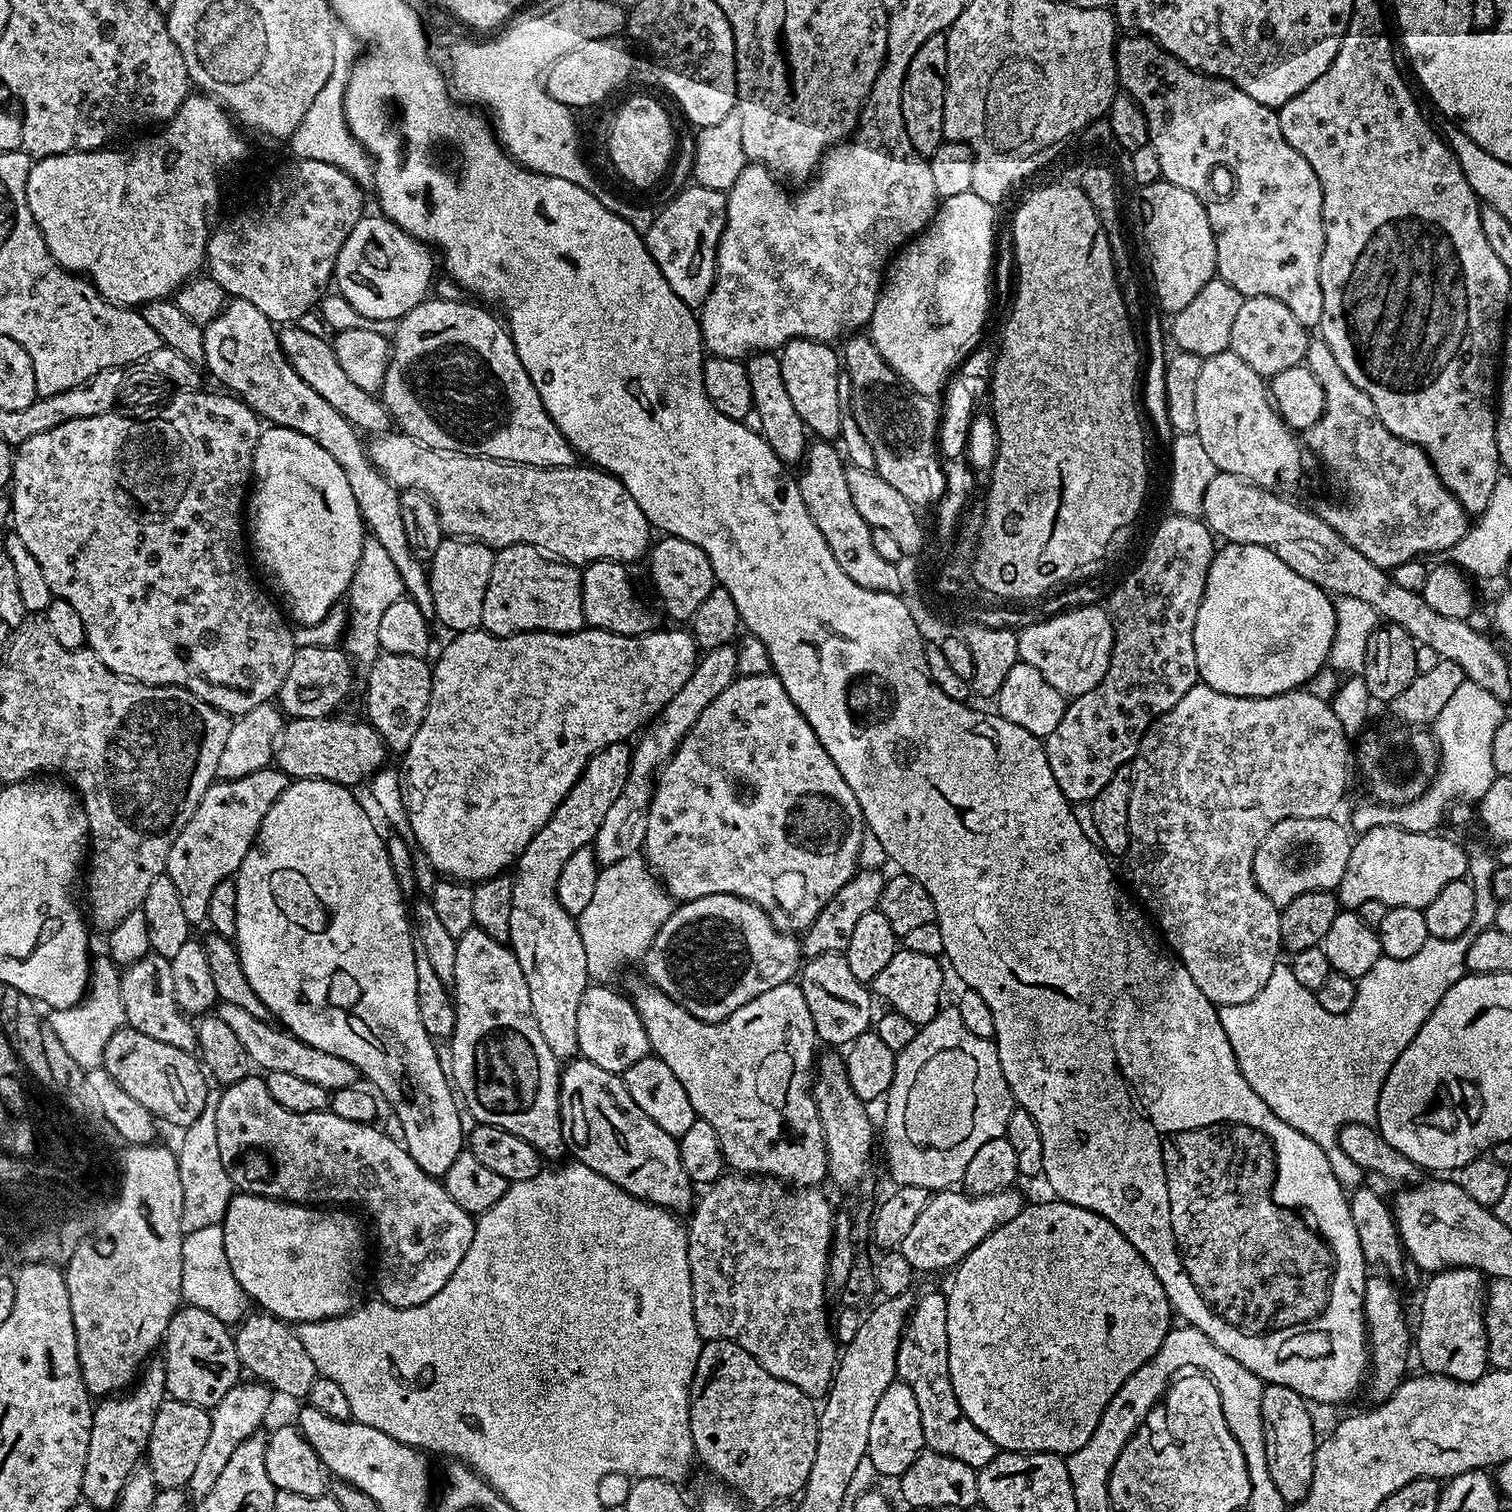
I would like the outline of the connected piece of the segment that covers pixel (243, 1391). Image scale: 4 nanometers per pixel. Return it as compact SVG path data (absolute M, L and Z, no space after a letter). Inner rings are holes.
M244 1380L228 1390L220 1403L211 1409L209 1441L206 1442L200 1461L197 1461L197 1468L194 1469L190 1482L186 1486L189 1497L193 1501L199 1502L209 1494L215 1482L218 1482L223 1467L229 1462L230 1455L238 1450L238 1446L246 1438L255 1435L260 1430L259 1427L270 1410L272 1399L274 1399L274 1394L267 1384L262 1384L257 1380Z

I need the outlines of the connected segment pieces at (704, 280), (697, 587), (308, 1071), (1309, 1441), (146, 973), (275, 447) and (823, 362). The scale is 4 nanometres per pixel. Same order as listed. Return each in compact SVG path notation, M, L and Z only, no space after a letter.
M693 183L691 187L682 189L661 212L657 211L653 215L650 230L643 233L643 238L650 250L650 258L654 258L658 270L662 270L662 278L670 282L670 290L674 290L674 294L678 294L678 298L682 298L688 308L696 310L706 302L716 281L716 251L726 222L728 197L723 192L703 188L698 183Z
M664 536L651 545L647 560L648 572L652 575L652 584L656 587L656 596L660 599L661 606L676 619L673 621L691 621L694 610L698 610L698 605L705 600L706 594L717 587L710 558L706 558L706 554L694 546L694 542L686 542L677 536Z
M221 1003L218 1015L222 1018L222 1022L226 1022L226 1026L230 1026L230 1030L234 1030L234 1035L241 1040L249 1061L255 1067L257 1064L258 1067L264 1068L265 1073L278 1070L285 1074L294 1074L298 1078L315 1082L329 1094L355 1085L361 1079L360 1069L350 1062L346 1062L346 1058L338 1058L338 1054L326 1054L326 1050L318 1050L314 1046L302 1042L283 1027L268 1020L254 1018L254 1014L242 1010L242 1006Z
M1265 1384L1262 1394L1262 1434L1266 1434L1266 1466L1270 1466L1270 1478L1278 1486L1285 1505L1302 1502L1310 1490L1314 1478L1314 1454L1318 1443L1316 1428L1312 1425L1309 1405L1290 1386Z
M149 951L148 955L138 958L138 962L127 965L120 978L127 1027L150 1034L150 1038L158 1038L158 1042L166 1042L166 1046L178 1046L178 1050L190 1053L197 1051L196 1024L188 1021L191 1019L181 1012L174 998L174 974L169 957Z
M272 426L265 427L252 459L250 552L255 567L268 575L267 587L275 593L293 621L320 624L328 616L324 608L332 608L336 600L345 599L352 587L354 570L362 558L365 539L364 520L360 516L354 490L350 490L348 475L340 471L338 462L334 462L326 450L316 447L314 440L306 434L289 428L277 430Z
M790 340L779 349L780 365L782 366L782 382L786 382L786 390L794 402L794 410L798 410L798 418L809 430L813 437L835 441L840 434L842 414L845 409L838 398L838 382L842 378L842 360L831 343L822 340Z

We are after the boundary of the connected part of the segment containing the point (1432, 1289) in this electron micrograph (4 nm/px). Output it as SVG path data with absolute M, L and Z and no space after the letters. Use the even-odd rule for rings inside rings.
M1446 1268L1442 1272L1429 1275L1427 1277L1428 1285L1424 1288L1424 1301L1420 1304L1420 1329L1414 1332L1414 1352L1420 1355L1420 1360L1424 1363L1423 1371L1434 1376L1445 1376L1451 1380L1457 1380L1463 1384L1474 1382L1478 1378L1482 1378L1485 1372L1489 1371L1488 1362L1488 1339L1486 1338L1486 1330L1484 1329L1484 1293L1486 1291L1486 1280L1481 1273L1475 1268Z

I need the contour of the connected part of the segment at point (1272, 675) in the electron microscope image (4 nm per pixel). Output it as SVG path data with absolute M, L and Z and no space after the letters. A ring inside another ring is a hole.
M1225 543L1212 559L1210 570L1206 574L1206 590L1202 594L1202 606L1198 606L1198 618L1194 622L1194 658L1198 662L1198 677L1203 683L1222 694L1235 696L1273 696L1283 692L1294 692L1305 687L1308 680L1318 674L1320 668L1328 664L1330 646L1336 637L1336 606L1333 597L1324 589L1314 586L1314 582L1306 582L1278 554L1253 544Z

